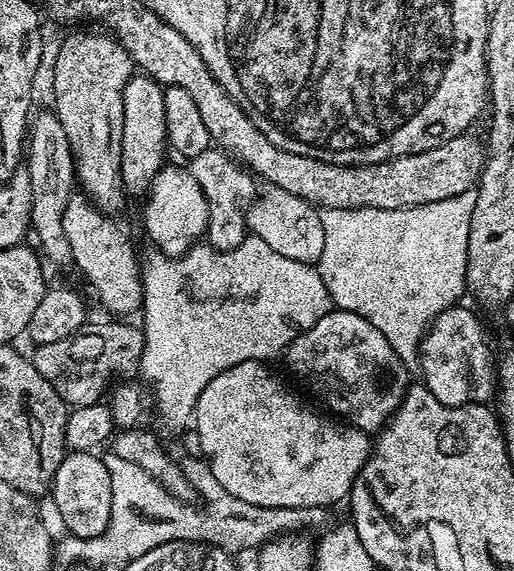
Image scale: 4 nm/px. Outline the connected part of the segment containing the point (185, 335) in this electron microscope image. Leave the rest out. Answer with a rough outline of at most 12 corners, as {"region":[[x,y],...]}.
{"region":[[249,234],[142,263],[138,371],[172,431],[334,307]]}

